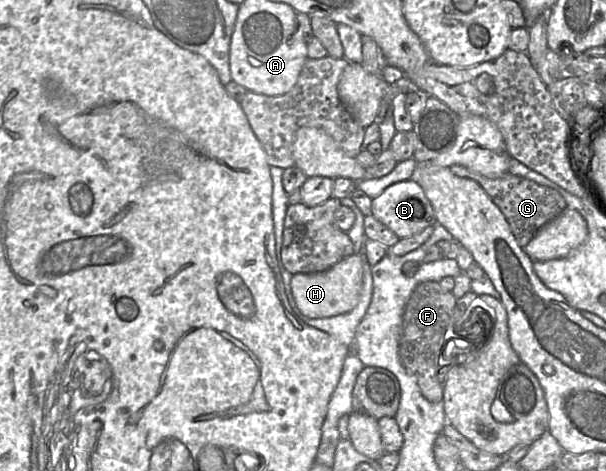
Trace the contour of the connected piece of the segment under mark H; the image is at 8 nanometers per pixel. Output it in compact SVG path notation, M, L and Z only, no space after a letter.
M352 254L321 273L297 273L291 279L291 291L297 310L307 318L320 319L345 314L359 302L363 285L363 261L359 254Z

